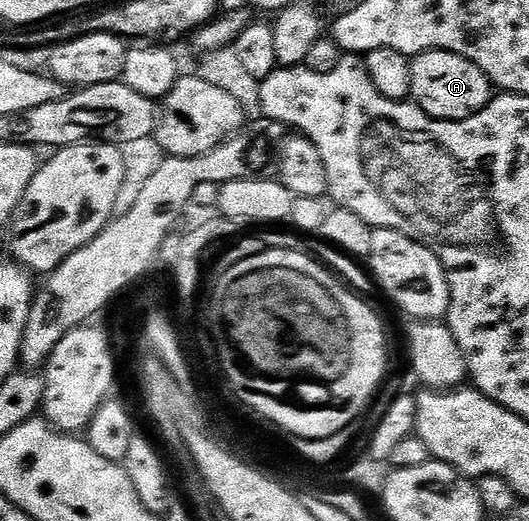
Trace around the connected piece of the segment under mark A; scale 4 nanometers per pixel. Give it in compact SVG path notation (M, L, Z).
M433 49L430 53L419 53L412 58L411 87L413 88L412 100L434 121L462 121L467 119L471 115L483 111L483 107L487 107L495 96L495 87L489 82L489 76L483 71L479 71L479 67L475 67L475 63L471 63L454 53L439 51L438 49Z

